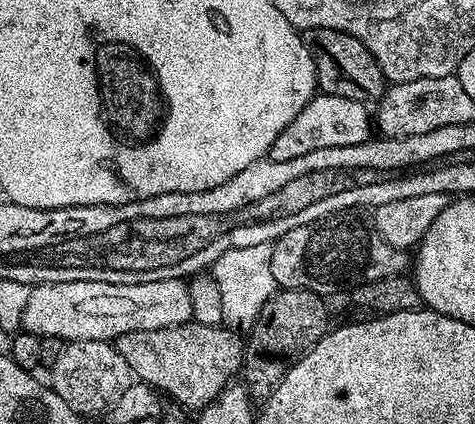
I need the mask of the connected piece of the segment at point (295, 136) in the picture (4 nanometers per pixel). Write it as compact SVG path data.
M319 92L310 98L309 103L276 135L276 143L272 143L268 154L269 160L300 159L300 155L308 155L308 151L320 151L324 147L352 147L371 140L372 113L361 101L340 99L340 95L328 95Z

